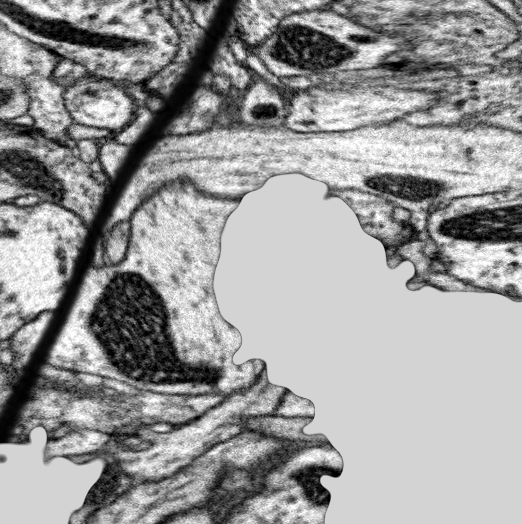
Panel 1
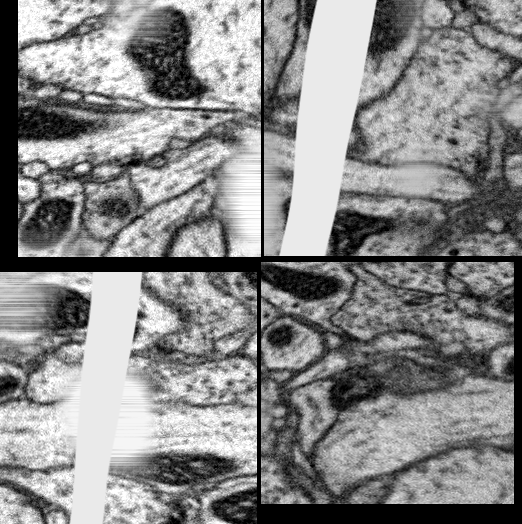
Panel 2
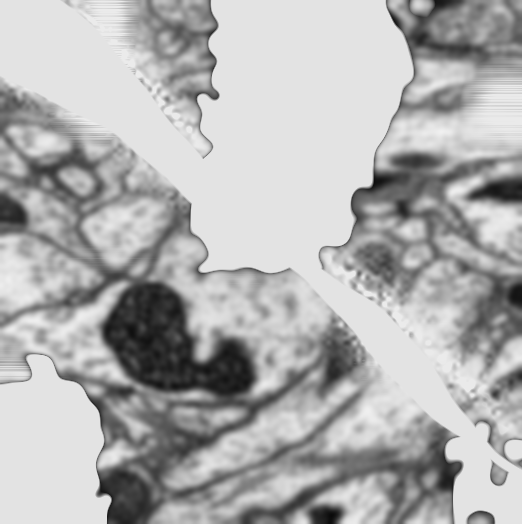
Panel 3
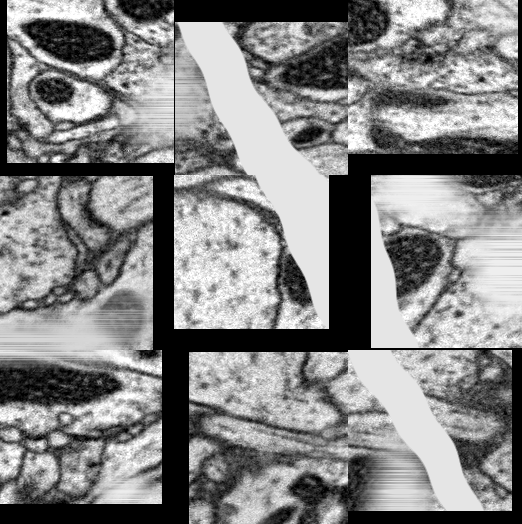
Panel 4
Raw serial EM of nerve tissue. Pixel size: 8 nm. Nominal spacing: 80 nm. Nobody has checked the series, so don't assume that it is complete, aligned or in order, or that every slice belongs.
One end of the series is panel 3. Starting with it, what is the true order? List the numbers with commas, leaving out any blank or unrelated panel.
3, 1, 2, 4

